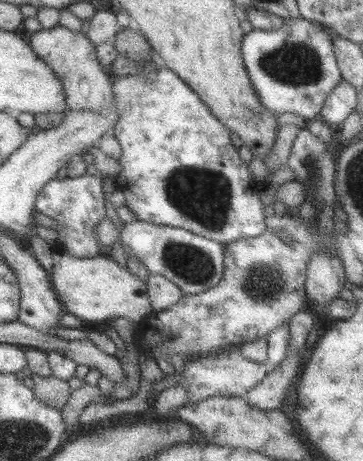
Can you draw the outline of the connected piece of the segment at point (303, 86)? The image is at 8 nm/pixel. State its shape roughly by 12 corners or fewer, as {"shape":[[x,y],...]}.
{"shape":[[285,19],[241,55],[272,116],[318,117],[343,76],[326,26]]}

